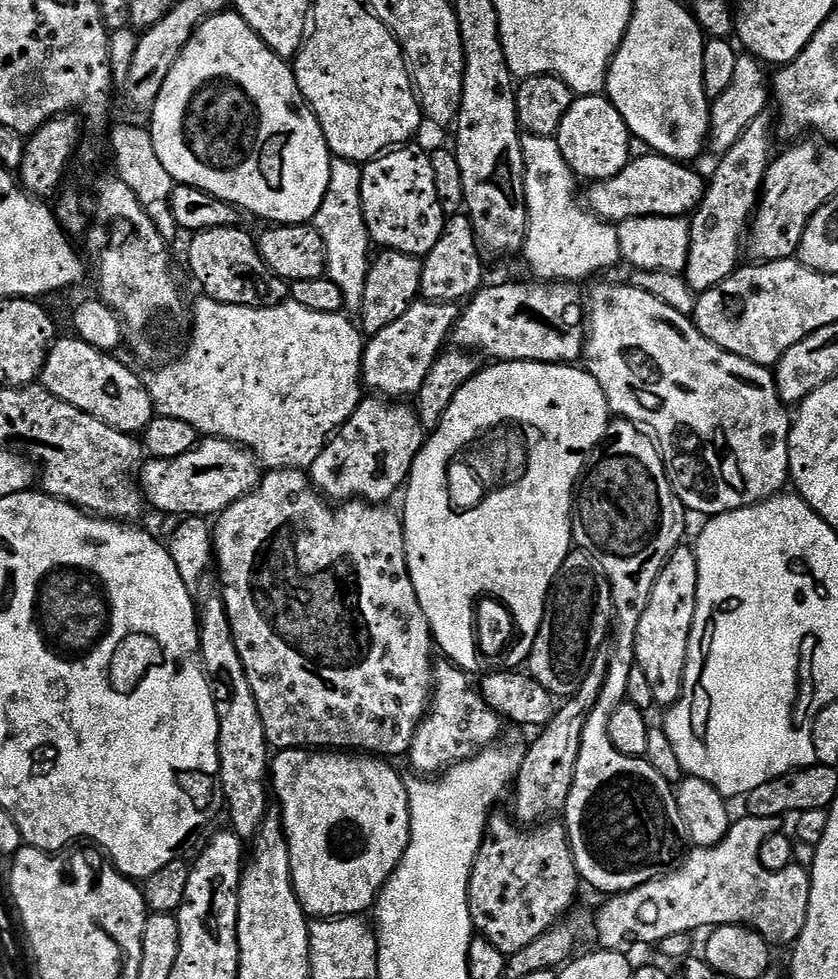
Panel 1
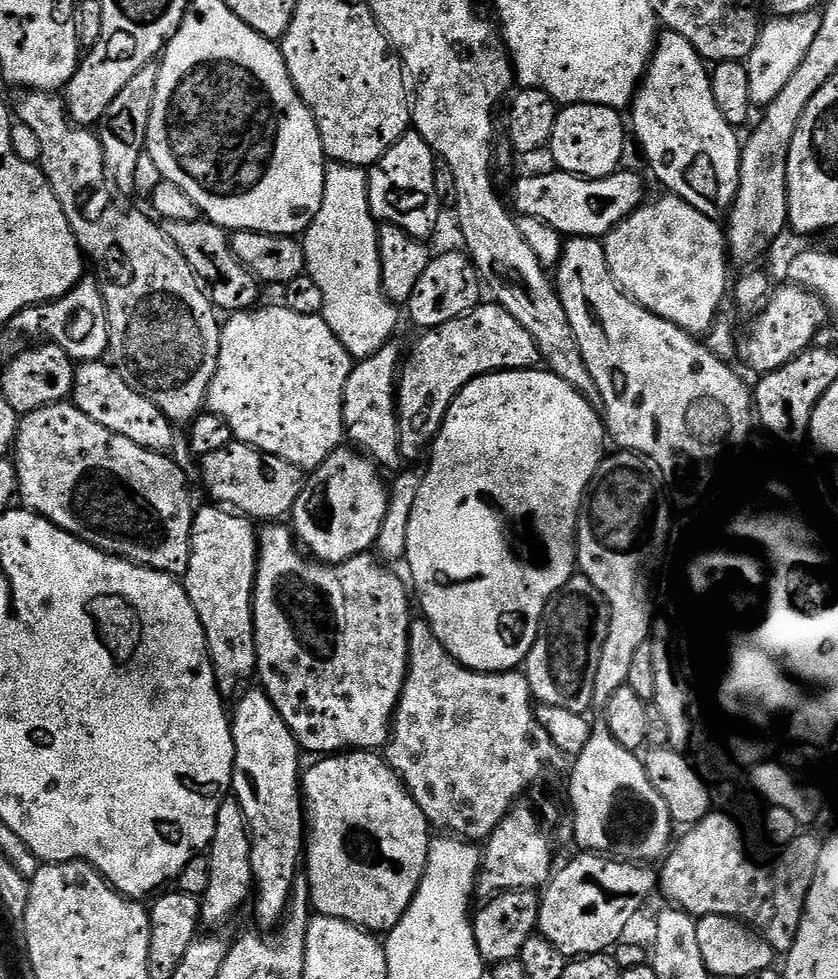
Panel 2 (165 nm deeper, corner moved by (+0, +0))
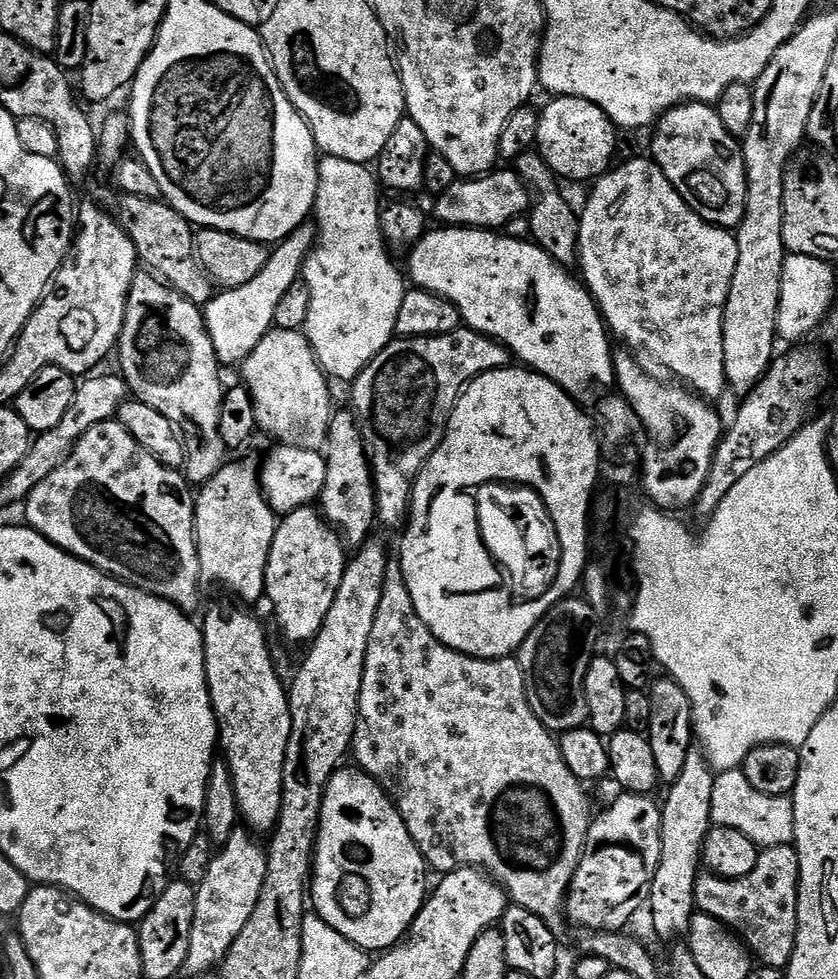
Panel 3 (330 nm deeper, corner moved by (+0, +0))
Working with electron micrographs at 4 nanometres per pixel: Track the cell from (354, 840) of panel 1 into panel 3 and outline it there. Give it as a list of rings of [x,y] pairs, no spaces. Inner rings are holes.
[[[341,766],[337,768],[326,786],[326,794],[322,802],[322,814],[320,815],[320,829],[316,835],[316,855],[310,877],[310,904],[311,907],[312,904],[316,907],[313,908],[315,915],[322,917],[330,926],[334,926],[334,930],[338,930],[338,934],[342,934],[342,938],[350,938],[350,942],[354,942],[354,946],[363,948],[369,954],[383,954],[389,948],[396,947],[408,935],[414,918],[422,910],[424,901],[430,895],[430,880],[428,884],[430,869],[425,864],[424,856],[418,850],[414,838],[410,838],[410,830],[406,830],[406,822],[402,822],[398,810],[392,805],[391,798],[385,794],[384,787],[370,774],[362,771],[359,766],[348,767]]]

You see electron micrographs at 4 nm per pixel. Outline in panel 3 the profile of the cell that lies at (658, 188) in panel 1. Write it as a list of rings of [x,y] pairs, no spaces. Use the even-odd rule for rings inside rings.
[[[493,170],[475,178],[458,178],[450,190],[435,197],[436,216],[441,225],[454,228],[503,229],[503,224],[525,215],[530,208],[530,189],[515,171]]]

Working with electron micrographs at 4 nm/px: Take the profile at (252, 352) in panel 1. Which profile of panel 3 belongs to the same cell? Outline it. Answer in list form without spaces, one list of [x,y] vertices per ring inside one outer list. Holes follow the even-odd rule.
[[[273,327],[245,358],[242,371],[242,384],[252,396],[256,423],[261,433],[269,432],[273,441],[292,444],[295,448],[320,450],[325,447],[328,427],[334,415],[332,392],[328,389],[330,380],[320,369],[303,331]]]

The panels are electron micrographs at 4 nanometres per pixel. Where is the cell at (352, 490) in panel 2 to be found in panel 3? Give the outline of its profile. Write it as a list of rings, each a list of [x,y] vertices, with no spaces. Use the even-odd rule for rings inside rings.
[[[315,507],[294,510],[277,523],[264,571],[264,595],[267,603],[272,603],[281,634],[290,643],[307,645],[322,630],[350,559],[344,551],[346,545],[339,531]]]

